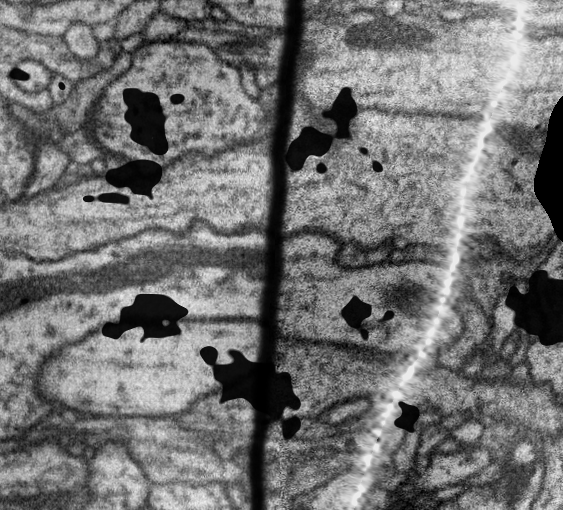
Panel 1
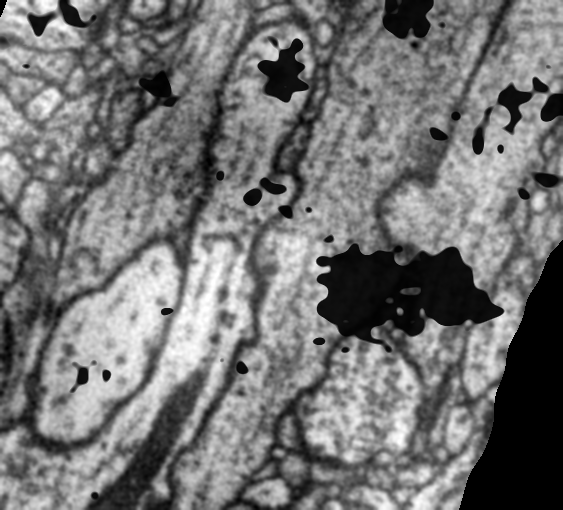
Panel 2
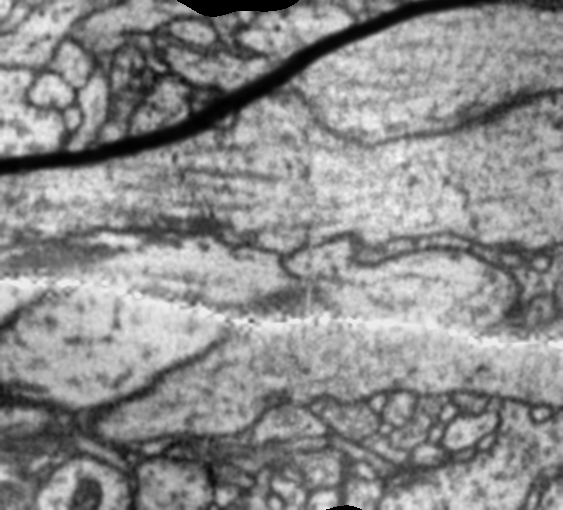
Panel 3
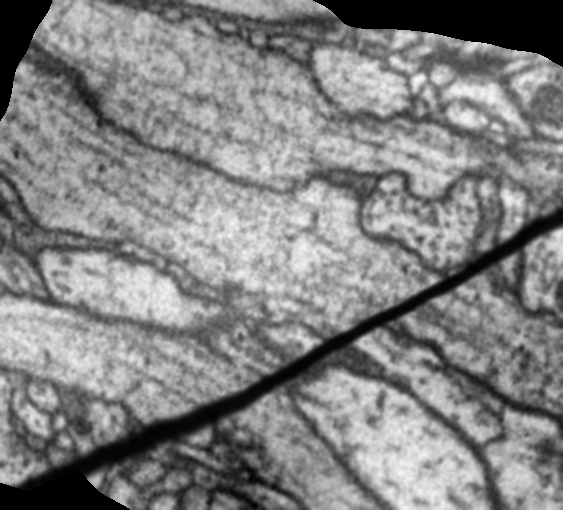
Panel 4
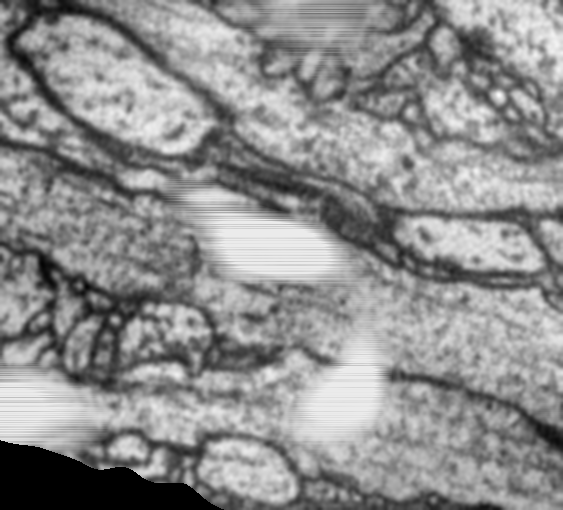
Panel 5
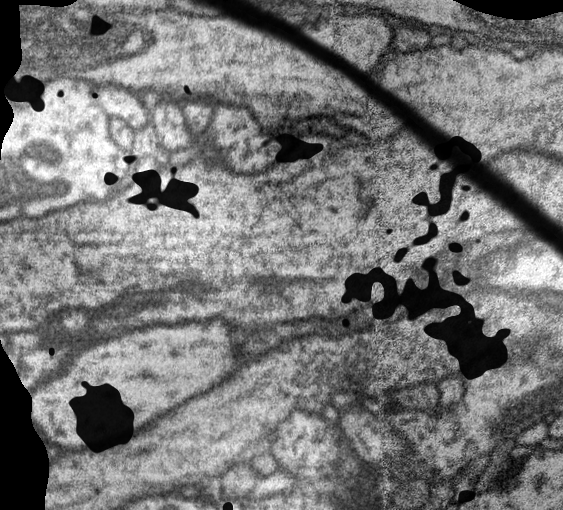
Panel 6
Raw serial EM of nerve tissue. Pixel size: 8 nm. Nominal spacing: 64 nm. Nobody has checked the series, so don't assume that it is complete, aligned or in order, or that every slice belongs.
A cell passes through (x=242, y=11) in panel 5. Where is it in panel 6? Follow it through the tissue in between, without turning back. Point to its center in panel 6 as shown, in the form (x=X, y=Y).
(x=237, y=482)

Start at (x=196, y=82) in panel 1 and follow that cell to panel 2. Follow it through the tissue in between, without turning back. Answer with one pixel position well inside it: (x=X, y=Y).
(x=370, y=400)

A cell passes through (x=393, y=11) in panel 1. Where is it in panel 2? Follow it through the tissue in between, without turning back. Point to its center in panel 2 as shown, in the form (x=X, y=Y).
(x=537, y=202)

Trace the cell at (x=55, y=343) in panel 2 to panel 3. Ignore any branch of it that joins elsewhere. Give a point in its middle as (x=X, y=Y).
(x=85, y=352)

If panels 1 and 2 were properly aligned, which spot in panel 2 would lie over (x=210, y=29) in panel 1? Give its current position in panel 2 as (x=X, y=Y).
(x=444, y=400)

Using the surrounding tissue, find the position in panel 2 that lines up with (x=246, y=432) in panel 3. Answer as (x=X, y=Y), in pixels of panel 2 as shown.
(x=78, y=202)

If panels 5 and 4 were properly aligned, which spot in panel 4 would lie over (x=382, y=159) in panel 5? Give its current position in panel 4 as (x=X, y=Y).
(x=180, y=378)

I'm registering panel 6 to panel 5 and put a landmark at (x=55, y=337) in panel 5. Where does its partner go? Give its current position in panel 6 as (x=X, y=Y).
(x=139, y=116)

